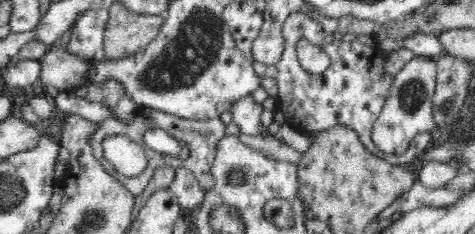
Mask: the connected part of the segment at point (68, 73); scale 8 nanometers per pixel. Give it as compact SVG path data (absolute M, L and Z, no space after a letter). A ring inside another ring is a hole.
M63 44L62 47L53 46L39 62L40 87L53 86L59 90L75 88L83 80L83 73L89 64L65 54Z

